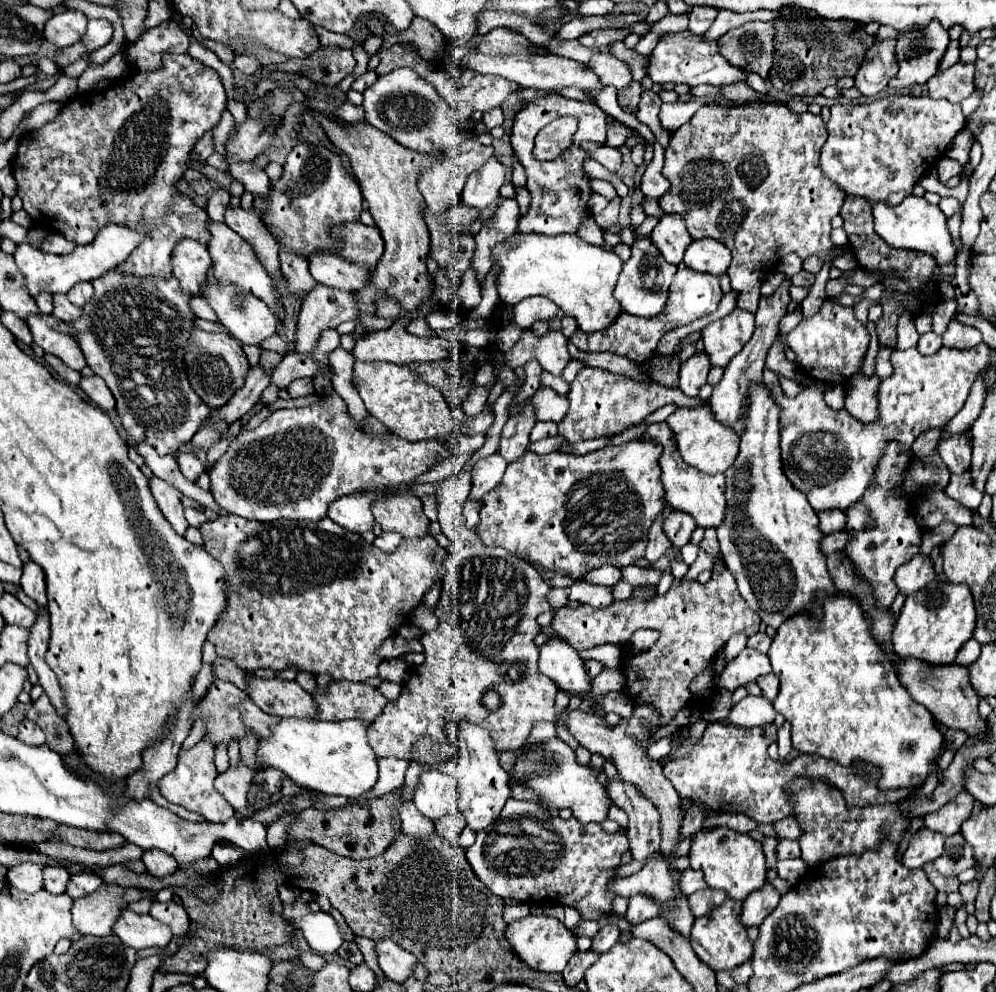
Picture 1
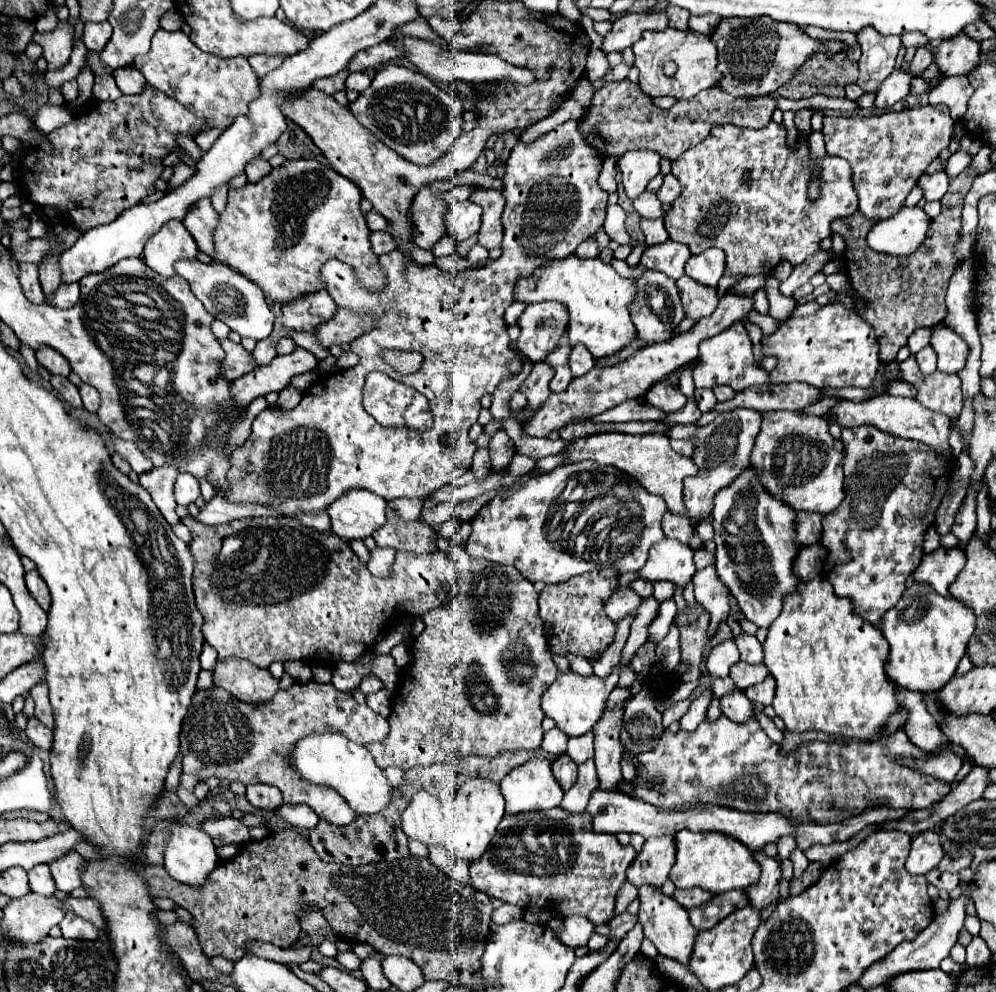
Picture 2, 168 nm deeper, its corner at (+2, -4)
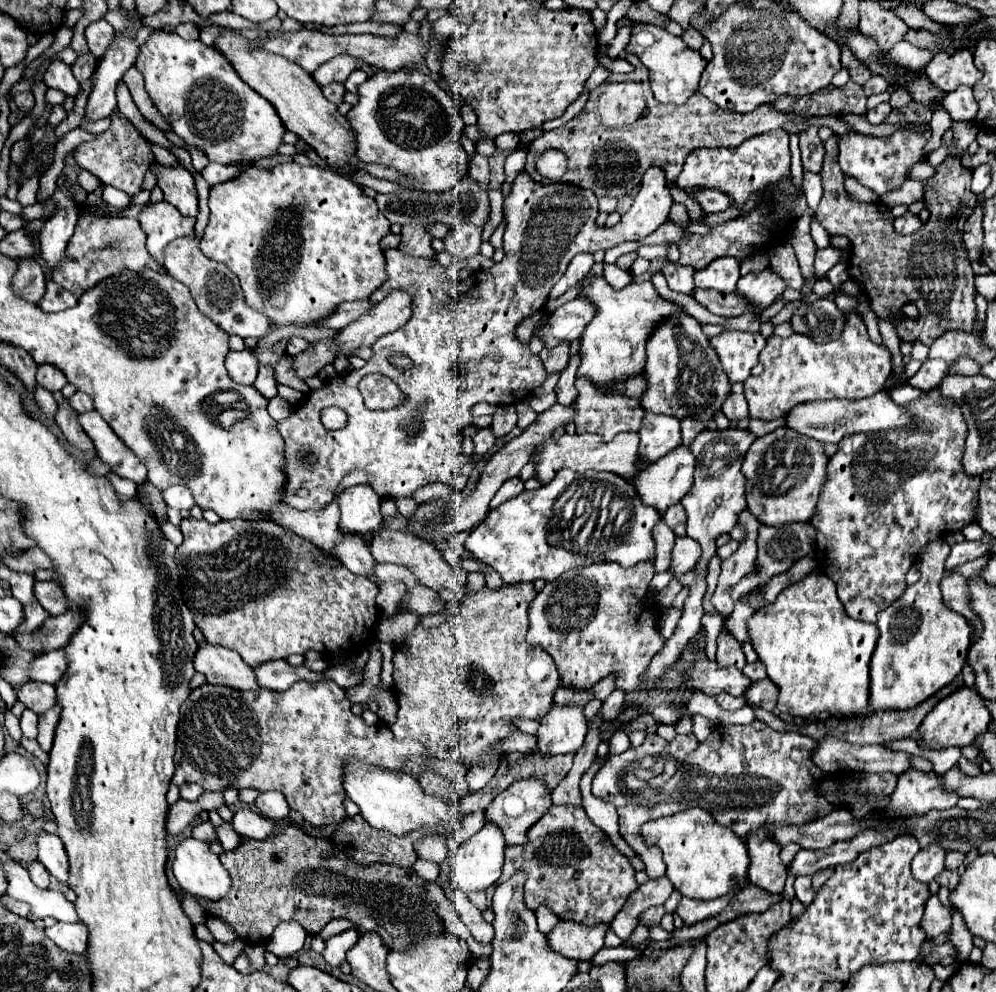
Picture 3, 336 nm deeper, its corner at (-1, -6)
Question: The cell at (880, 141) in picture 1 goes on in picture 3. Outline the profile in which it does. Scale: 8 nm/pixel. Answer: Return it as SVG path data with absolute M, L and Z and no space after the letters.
M899 130L891 138L875 138L875 136L863 136L863 134L845 134L839 142L839 164L841 170L847 176L853 176L859 184L865 184L871 188L877 196L887 194L889 190L899 188L907 178L909 168L925 160L923 158L923 146L931 138L931 130L927 132L913 132L913 130Z

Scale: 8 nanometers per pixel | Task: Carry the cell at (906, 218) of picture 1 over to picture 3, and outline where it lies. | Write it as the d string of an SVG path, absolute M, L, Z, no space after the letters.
M903 214L901 218L895 218L895 232L897 234L913 234L921 226L919 216L915 214Z

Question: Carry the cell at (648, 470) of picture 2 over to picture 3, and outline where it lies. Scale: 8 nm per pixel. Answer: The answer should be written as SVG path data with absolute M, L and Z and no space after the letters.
M623 432L617 434L611 442L603 442L599 436L595 434L563 434L561 438L549 436L549 440L545 440L545 444L539 444L537 450L533 450L531 460L537 464L535 466L535 478L539 480L539 484L549 484L549 480L553 480L553 476L557 476L557 472L561 468L569 468L573 472L587 472L587 470L607 470L607 472L615 472L627 480L633 480L633 476L637 476L637 446L639 446L639 434L637 432Z

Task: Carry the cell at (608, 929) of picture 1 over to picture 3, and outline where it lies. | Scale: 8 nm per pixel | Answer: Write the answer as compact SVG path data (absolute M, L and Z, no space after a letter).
M655 906L655 908L649 908L649 910L641 916L641 924L647 924L647 926L657 926L665 914L667 914L665 906Z

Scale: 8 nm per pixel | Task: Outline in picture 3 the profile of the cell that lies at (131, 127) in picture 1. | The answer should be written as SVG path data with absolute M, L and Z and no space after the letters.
M115 112L111 118L111 128L103 134L97 134L93 140L81 144L75 150L75 160L83 170L97 176L103 184L111 184L111 186L127 192L129 196L133 196L133 194L141 192L143 176L155 158L151 154L149 144L135 130L135 126L123 114Z

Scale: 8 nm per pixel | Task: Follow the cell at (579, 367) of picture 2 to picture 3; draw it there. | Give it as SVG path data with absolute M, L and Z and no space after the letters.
M583 376L577 378L575 388L579 390L579 396L577 396L577 402L575 402L575 418L573 418L577 434L589 432L589 434L597 434L605 442L609 442L619 432L639 432L639 426L641 426L641 420L645 416L645 410L641 408L637 398L599 392L595 386L589 384L589 380L583 380Z

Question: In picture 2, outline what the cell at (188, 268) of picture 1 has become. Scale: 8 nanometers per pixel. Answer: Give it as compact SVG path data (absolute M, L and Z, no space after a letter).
M166 222L160 232L156 232L144 248L144 262L158 274L170 278L176 274L174 264L178 260L196 260L198 246L192 234L182 222Z

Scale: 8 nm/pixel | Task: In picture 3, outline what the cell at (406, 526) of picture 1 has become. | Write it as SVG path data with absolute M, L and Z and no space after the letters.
M381 530L381 532L373 538L369 550L371 550L371 554L373 554L373 558L375 558L377 562L401 564L401 566L409 568L409 570L415 574L415 578L417 578L423 586L427 586L427 588L431 588L431 590L437 590L437 592L443 590L443 588L445 588L445 582L453 576L453 568L449 568L449 564L445 562L443 554L441 554L433 544L423 542L423 540L417 540L415 536L405 534L405 532L399 532L399 530L395 530L395 532L391 532L391 530Z

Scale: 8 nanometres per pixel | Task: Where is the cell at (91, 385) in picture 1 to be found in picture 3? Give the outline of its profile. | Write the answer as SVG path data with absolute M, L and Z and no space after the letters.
M75 392L75 394L69 398L69 404L71 404L71 406L75 408L75 412L79 412L79 414L93 410L93 400L91 400L85 392Z

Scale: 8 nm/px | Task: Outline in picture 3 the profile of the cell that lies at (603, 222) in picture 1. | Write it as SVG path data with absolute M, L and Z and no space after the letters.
M605 264L605 272L603 272L603 278L607 280L607 284L613 288L613 290L621 290L625 286L631 284L631 274L617 268L615 264Z

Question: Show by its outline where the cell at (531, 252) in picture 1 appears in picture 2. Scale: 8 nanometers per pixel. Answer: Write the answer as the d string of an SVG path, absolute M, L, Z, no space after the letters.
M570 254L570 258L552 258L550 262L546 262L546 266L538 268L530 278L520 278L514 290L514 300L524 304L542 302L542 300L562 302L570 314L570 322L568 322L570 344L572 346L584 344L594 358L602 358L602 356L616 354L636 338L634 324L628 314L628 304L634 300L634 294L636 294L634 282L622 278L610 264L602 262L600 258L580 258L576 254Z

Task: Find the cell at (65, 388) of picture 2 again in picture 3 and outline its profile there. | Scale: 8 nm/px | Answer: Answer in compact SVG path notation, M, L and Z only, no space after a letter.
M63 400L63 404L59 406L55 420L57 420L57 426L61 428L61 432L63 432L63 436L65 436L65 440L67 440L69 444L77 446L79 450L83 450L83 452L87 452L87 454L95 454L93 442L91 442L89 436L81 430L81 426L79 426L79 422L77 422L77 412L69 406L67 400Z

